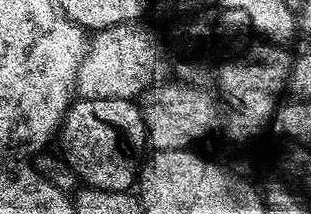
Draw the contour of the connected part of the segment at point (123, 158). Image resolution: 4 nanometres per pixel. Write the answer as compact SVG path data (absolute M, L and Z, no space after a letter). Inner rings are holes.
M112 97L111 99L77 99L70 104L65 112L65 119L59 126L59 141L65 148L64 160L70 169L77 174L78 178L86 186L94 189L116 189L125 191L130 188L129 184L136 182L139 177L139 164L137 160L141 152L147 149L145 125L141 122L141 113L138 106L127 97Z

